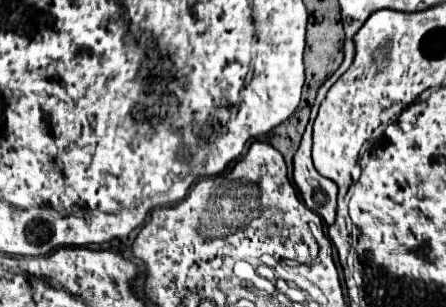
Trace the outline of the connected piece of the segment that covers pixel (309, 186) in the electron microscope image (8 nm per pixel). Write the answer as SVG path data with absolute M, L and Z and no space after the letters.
M311 125L307 127L301 147L297 155L293 157L293 179L297 189L301 191L301 197L305 205L323 217L327 225L335 221L335 209L337 209L337 187L331 179L319 175L311 161Z

